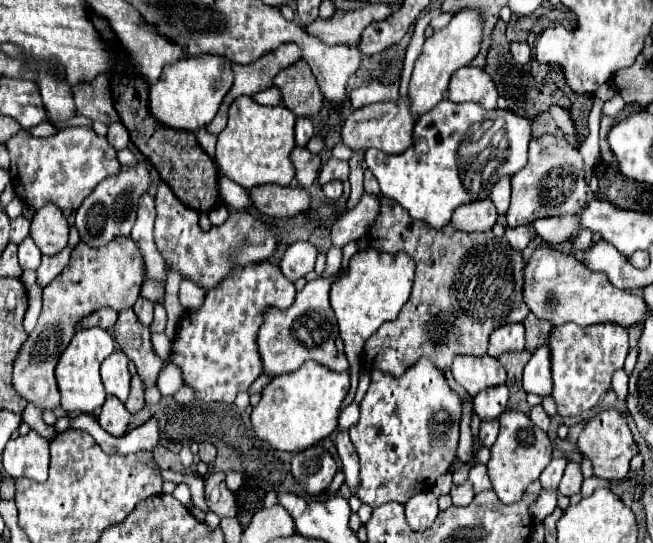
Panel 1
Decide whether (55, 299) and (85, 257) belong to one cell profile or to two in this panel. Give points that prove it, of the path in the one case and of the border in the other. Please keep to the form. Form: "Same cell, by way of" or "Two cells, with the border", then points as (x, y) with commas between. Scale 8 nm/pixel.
Same cell, by way of (84, 293)

